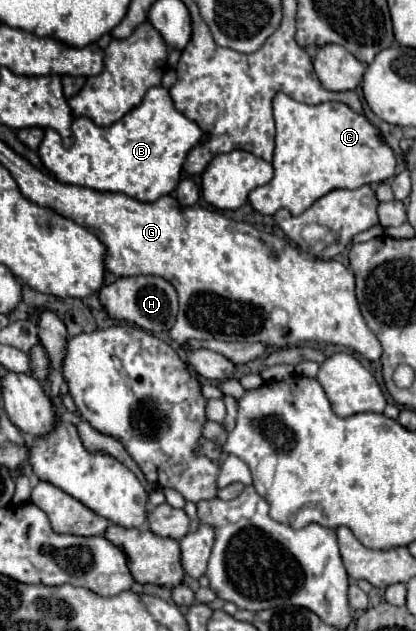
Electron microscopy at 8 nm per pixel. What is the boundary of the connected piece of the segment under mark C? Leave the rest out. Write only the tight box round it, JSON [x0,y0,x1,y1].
[249,93,395,215]

